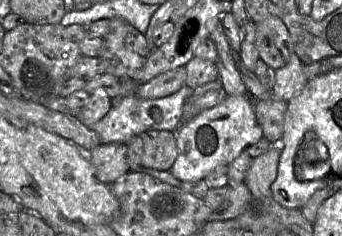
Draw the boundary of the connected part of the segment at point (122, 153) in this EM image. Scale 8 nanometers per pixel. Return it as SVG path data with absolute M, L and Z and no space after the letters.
M100 143L87 153L100 182L112 185L128 172L126 151L125 143Z

